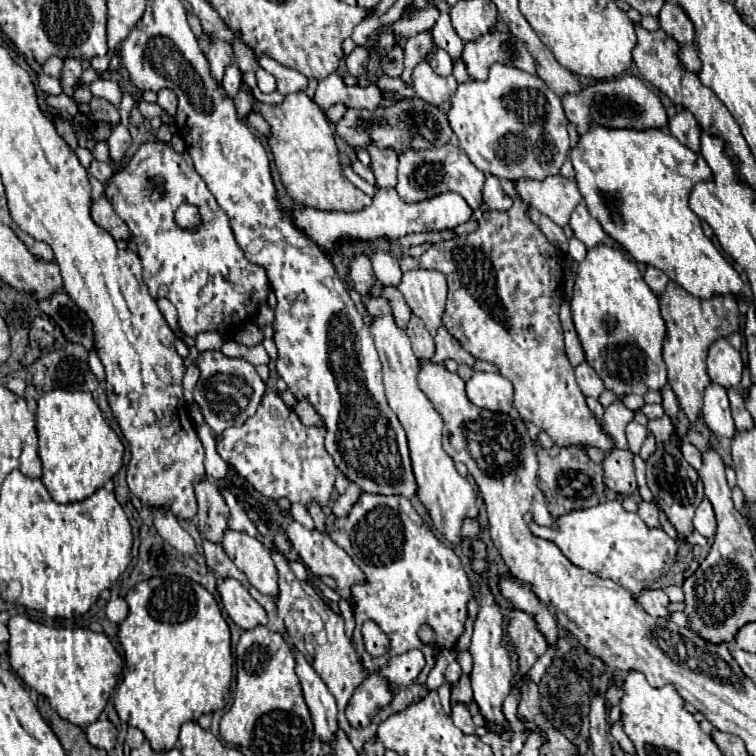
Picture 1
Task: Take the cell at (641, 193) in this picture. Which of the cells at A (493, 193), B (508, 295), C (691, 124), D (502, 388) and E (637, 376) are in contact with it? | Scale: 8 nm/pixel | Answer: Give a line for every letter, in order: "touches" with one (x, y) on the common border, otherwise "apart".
A: apart
B: apart
C: touches (680, 142)
D: apart
E: touches (626, 254)

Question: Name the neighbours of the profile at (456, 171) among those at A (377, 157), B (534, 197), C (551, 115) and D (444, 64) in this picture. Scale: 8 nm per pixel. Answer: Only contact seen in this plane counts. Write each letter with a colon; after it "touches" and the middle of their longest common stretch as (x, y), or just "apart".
A: touches (396, 170)
B: apart
C: touches (468, 158)
D: apart

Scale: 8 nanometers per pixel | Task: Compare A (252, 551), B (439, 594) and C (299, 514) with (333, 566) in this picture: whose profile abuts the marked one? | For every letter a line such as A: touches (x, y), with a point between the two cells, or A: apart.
A: apart
B: touches (352, 561)
C: touches (303, 525)

